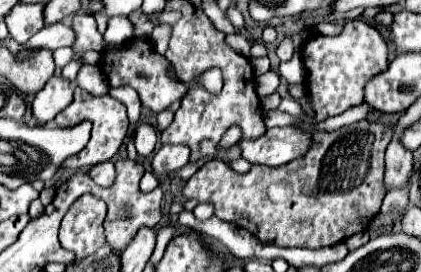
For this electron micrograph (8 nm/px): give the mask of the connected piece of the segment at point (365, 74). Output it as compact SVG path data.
M350 19L338 37L326 37L320 33L310 35L302 45L300 55L306 71L310 105L316 113L316 123L364 103L364 85L374 75L388 69L386 39L374 25L362 19Z

